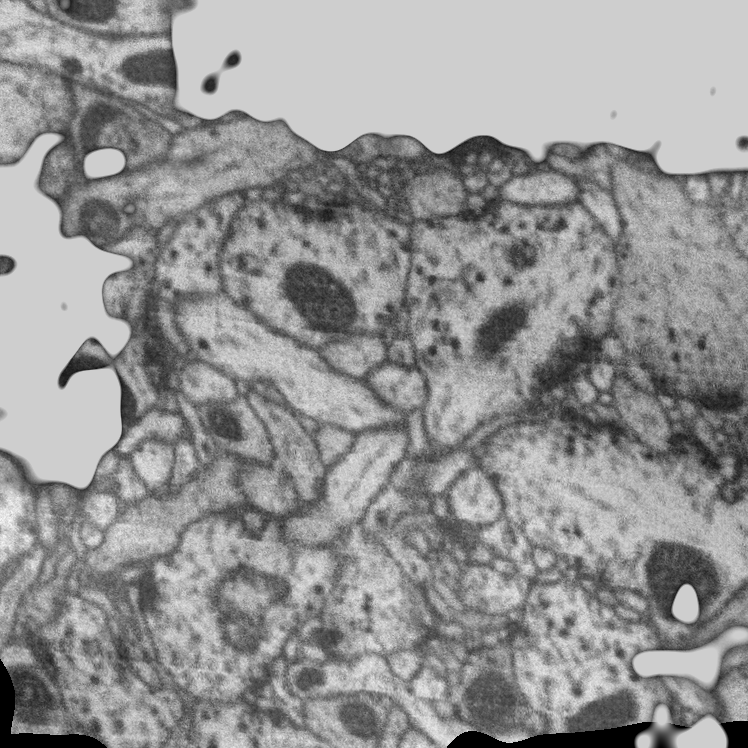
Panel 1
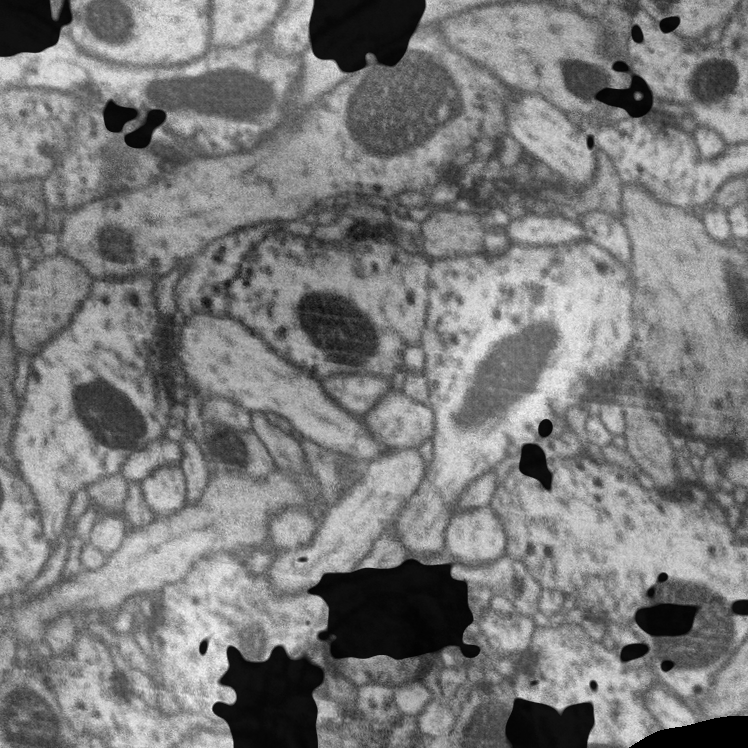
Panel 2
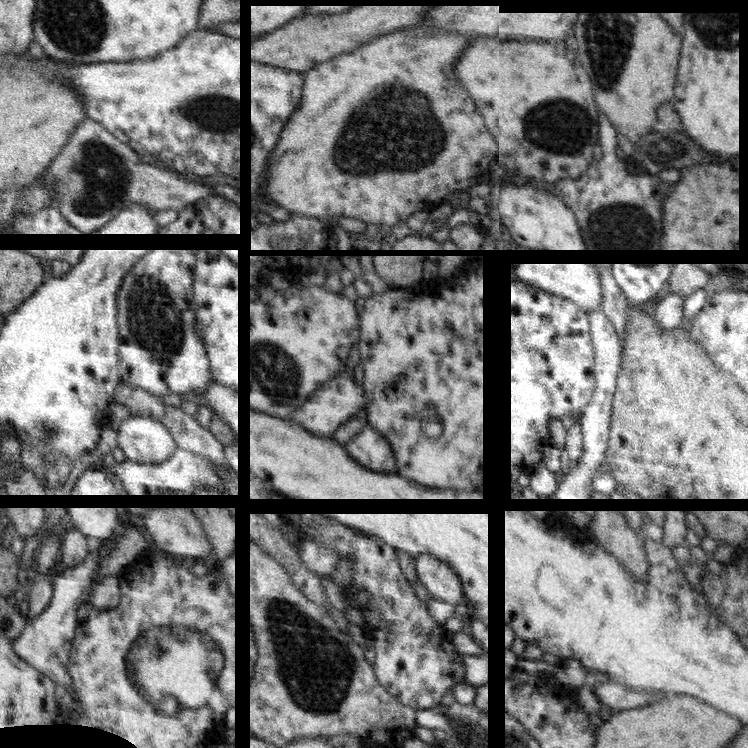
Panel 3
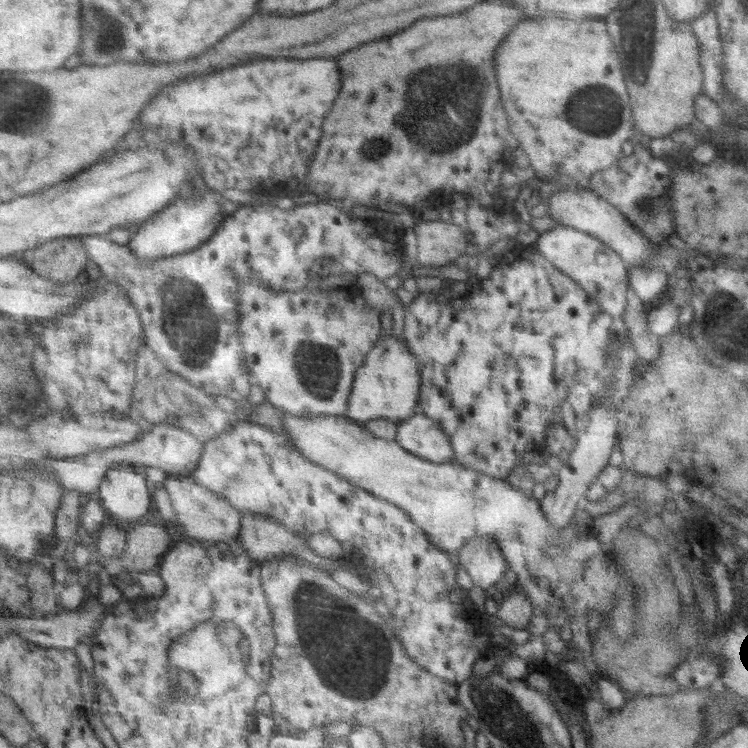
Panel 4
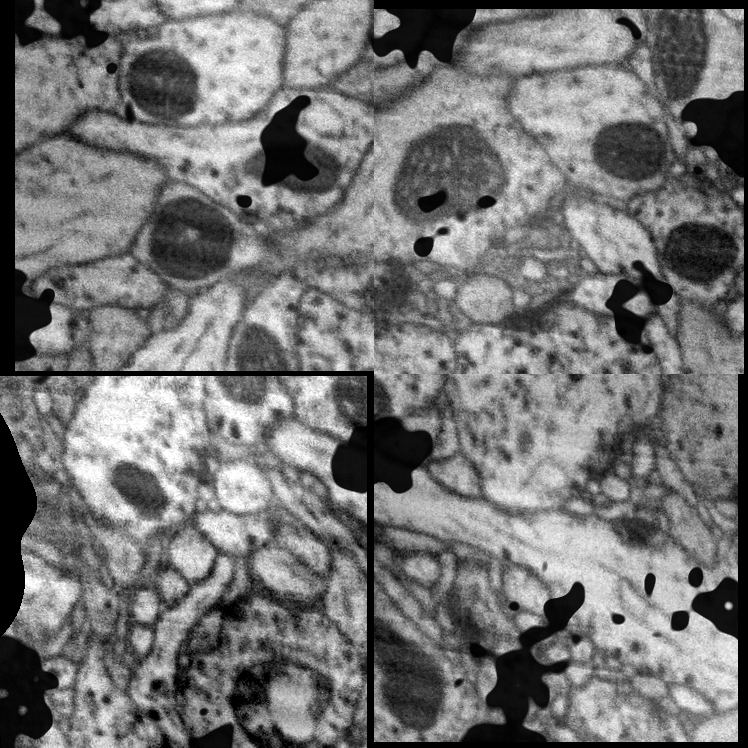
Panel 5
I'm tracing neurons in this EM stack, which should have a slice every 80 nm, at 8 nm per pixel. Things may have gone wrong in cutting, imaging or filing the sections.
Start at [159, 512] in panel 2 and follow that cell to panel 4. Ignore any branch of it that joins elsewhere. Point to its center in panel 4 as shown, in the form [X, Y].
[123, 493]

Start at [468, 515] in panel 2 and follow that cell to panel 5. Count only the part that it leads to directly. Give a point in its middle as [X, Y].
[521, 586]

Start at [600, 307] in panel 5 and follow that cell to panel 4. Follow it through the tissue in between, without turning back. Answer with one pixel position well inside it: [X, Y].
[601, 271]

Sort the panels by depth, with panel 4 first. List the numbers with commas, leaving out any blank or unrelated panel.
4, 3, 5, 1, 2

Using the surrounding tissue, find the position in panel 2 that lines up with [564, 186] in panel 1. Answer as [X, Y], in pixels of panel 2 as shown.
[582, 227]

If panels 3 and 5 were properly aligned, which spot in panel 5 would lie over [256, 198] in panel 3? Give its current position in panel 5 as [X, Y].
[344, 231]

